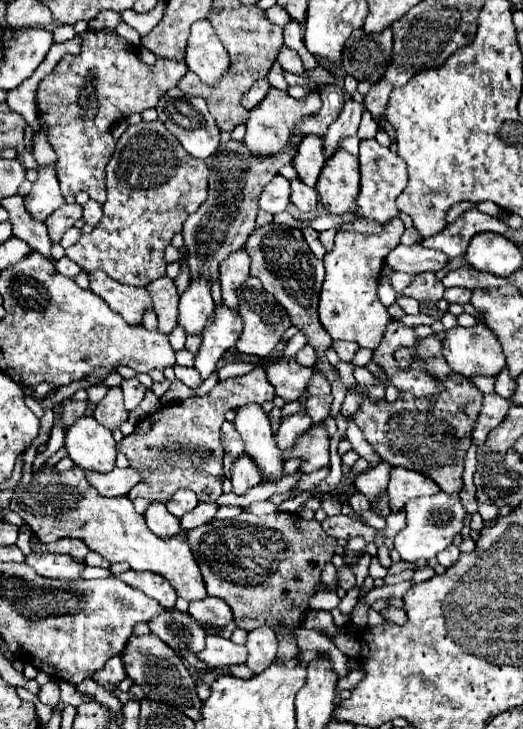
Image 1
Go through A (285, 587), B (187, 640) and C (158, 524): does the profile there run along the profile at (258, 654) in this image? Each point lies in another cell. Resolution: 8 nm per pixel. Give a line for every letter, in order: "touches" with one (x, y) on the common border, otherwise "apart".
A: touches (275, 634)
B: apart
C: apart

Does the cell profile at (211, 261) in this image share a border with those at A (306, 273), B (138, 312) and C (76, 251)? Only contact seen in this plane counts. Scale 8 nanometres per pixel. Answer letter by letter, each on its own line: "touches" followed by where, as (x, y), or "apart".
A: touches (247, 238)
B: apart
C: touches (204, 200)

